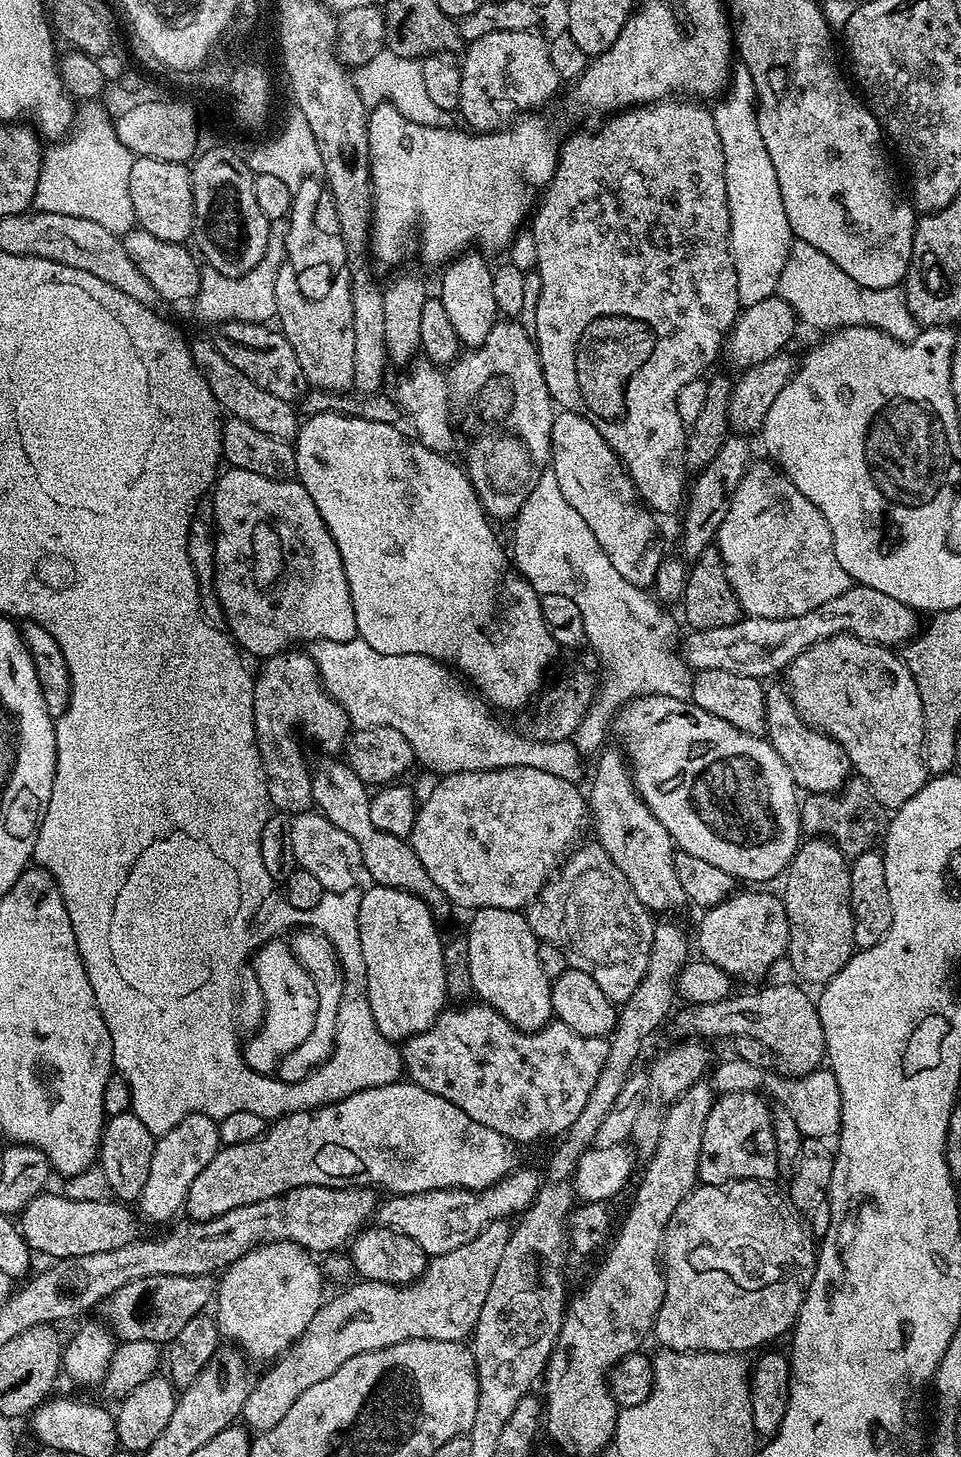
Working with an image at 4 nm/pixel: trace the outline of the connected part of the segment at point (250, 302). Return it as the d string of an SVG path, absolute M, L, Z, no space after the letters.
M280 222L271 225L268 234L266 254L245 276L230 278L226 274L218 274L218 270L205 267L200 274L200 289L194 298L196 312L212 326L224 324L228 320L245 320L251 324L262 324L271 321L276 314L274 298L274 282L278 278L278 270L284 261L285 225Z

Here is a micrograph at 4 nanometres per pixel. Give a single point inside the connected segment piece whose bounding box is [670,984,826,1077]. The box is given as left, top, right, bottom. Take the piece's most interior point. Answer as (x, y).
(782, 1017)

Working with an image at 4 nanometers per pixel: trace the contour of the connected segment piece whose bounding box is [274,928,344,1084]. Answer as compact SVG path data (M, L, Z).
M300 928L291 933L288 945L297 960L310 974L318 995L318 1012L316 1022L308 1037L300 1046L284 1055L275 1068L276 1078L287 1084L300 1082L302 1078L328 1059L332 1055L333 1038L336 1036L338 1005L344 997L344 973L340 969L335 948L319 929Z

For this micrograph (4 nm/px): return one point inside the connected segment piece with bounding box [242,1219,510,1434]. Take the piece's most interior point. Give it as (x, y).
(443, 1303)

